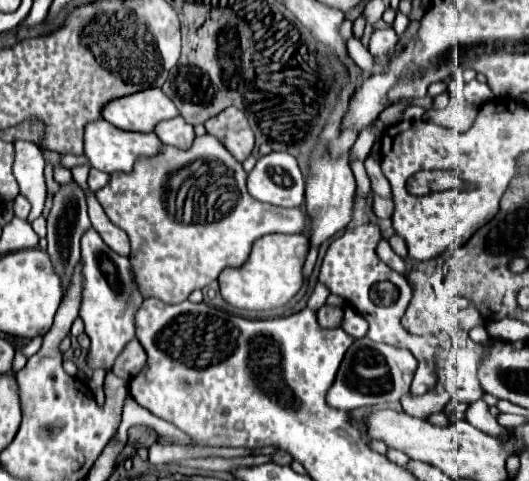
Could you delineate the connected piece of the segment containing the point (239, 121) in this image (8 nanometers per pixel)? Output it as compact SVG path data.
M226 108L220 112L220 116L214 116L204 126L208 134L216 136L238 162L244 162L252 154L254 132L248 124L248 118L238 108Z

